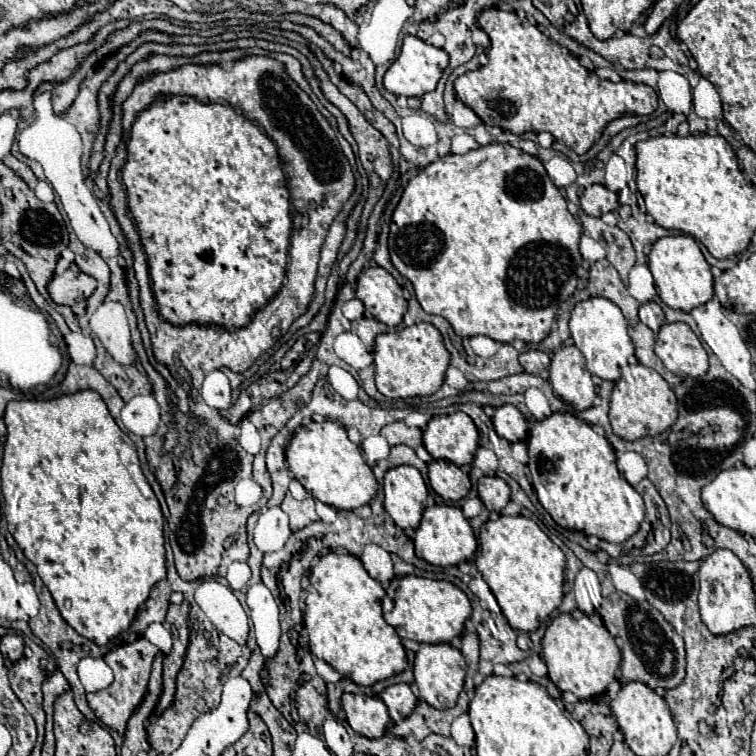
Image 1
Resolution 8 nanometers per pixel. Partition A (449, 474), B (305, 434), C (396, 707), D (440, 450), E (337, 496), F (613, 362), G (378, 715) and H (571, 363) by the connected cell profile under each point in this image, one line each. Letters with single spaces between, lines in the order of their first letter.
A
B E
C
D
F
G
H

